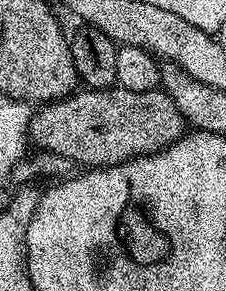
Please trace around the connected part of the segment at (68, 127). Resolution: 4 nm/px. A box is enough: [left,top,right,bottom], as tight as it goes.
[28,88,185,168]

